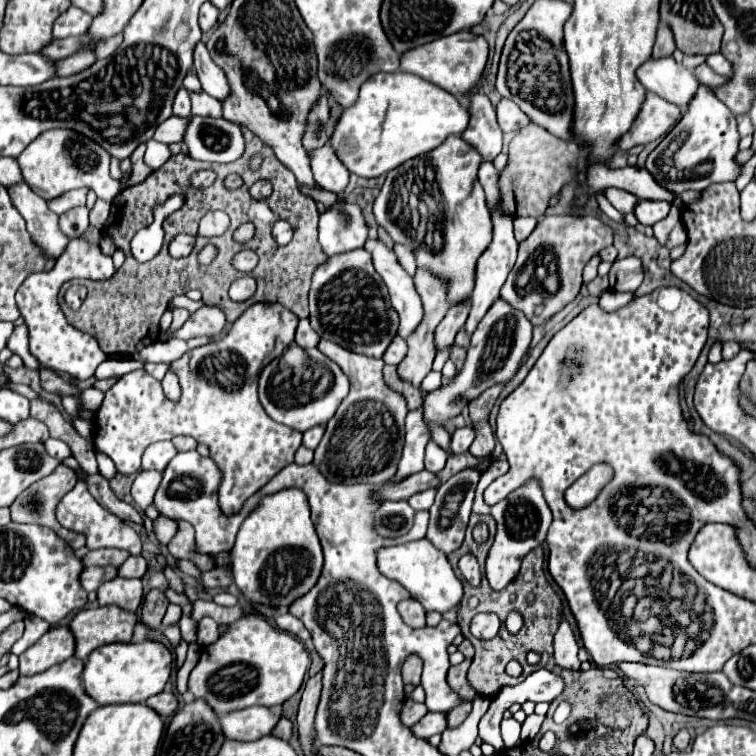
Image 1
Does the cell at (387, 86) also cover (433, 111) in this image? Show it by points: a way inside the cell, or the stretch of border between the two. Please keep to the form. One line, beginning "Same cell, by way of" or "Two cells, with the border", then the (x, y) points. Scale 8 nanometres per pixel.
Same cell, by way of (409, 103)

